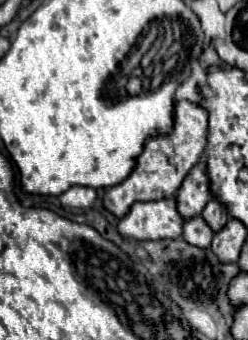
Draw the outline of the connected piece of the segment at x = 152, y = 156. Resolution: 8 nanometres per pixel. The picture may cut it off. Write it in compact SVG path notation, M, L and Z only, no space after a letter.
M179 101L173 109L173 131L167 135L155 135L145 143L143 153L137 157L137 165L131 175L105 191L103 207L115 217L123 217L135 201L161 201L177 193L177 187L189 173L189 169L201 159L207 141L207 111L191 101Z

